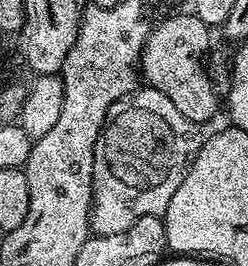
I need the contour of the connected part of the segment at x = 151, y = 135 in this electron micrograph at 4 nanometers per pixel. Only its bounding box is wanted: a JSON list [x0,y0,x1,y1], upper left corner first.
[89,88,203,236]

